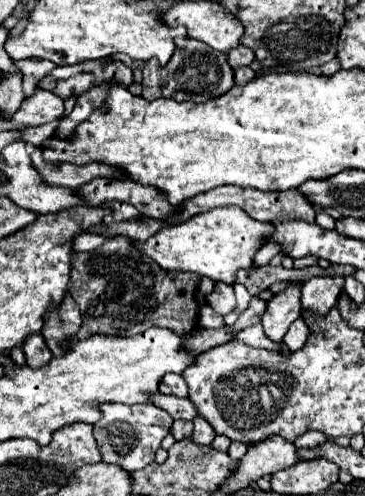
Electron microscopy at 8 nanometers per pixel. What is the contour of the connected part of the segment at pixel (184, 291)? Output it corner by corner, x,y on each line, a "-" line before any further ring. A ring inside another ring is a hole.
125,235
109,237
99,249
77,253
71,263
71,277
67,291
77,301
81,311
81,329
77,339
91,335
121,335
133,337
149,327
169,327
183,335
197,327
199,305
195,293
201,275
161,271
153,259
141,255

